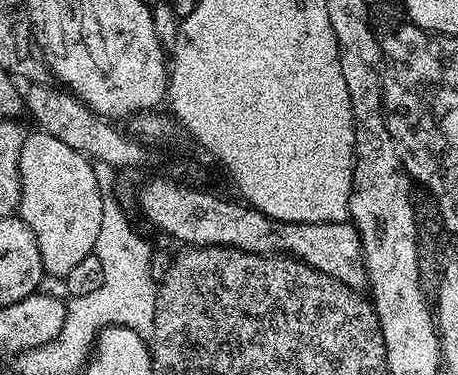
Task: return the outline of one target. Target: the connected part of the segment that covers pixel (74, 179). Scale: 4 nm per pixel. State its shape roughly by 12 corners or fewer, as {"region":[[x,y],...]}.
{"region":[[42,131],[19,156],[17,216],[43,270],[94,253],[92,162]]}

